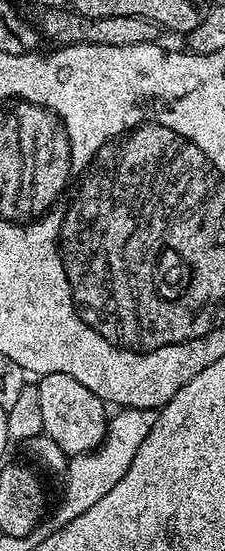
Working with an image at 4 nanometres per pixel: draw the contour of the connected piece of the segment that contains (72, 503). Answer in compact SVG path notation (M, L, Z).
M126 409L108 418L105 438L98 449L90 453L81 453L78 457L68 462L67 476L65 481L65 498L60 499L57 508L61 510L61 521L71 523L71 519L79 519L87 507L95 507L123 475L127 475L127 467L131 467L131 459L135 459L139 447L143 447L143 439L151 435L151 427L155 427L155 419L158 410L155 409Z

